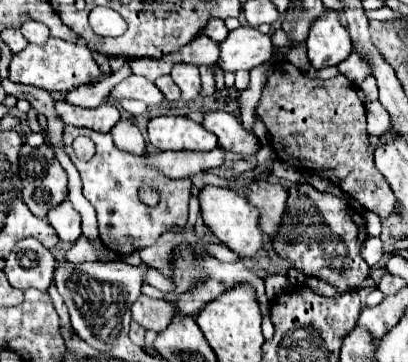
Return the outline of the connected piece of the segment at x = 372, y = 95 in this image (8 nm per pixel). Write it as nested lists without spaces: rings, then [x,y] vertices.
[[[369,75],[361,85],[359,85],[359,97],[361,97],[361,101],[375,101],[377,99],[377,83],[375,83],[375,79],[373,79],[373,75]]]

